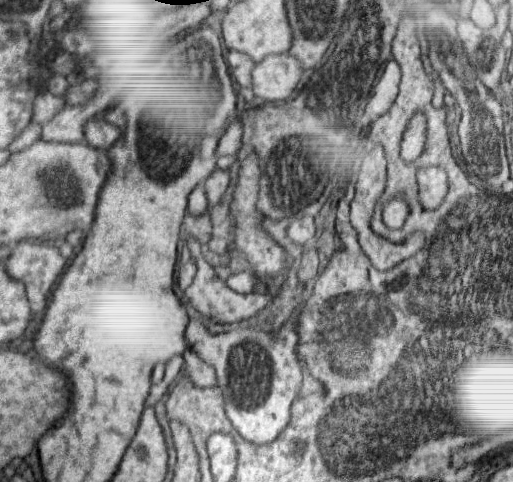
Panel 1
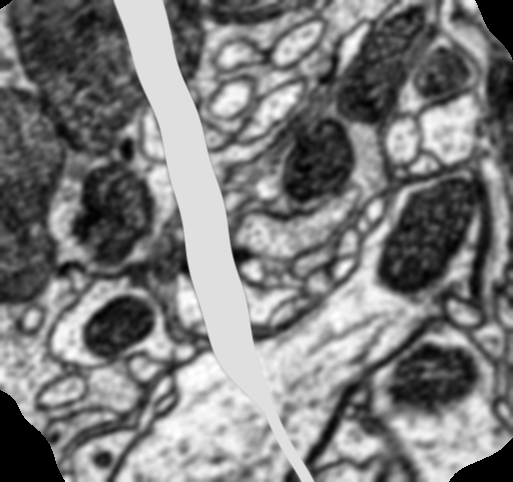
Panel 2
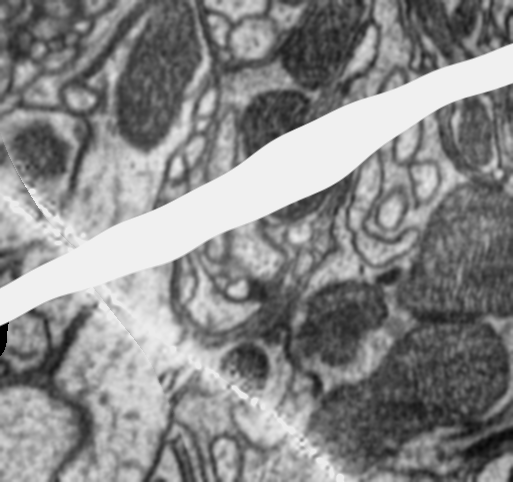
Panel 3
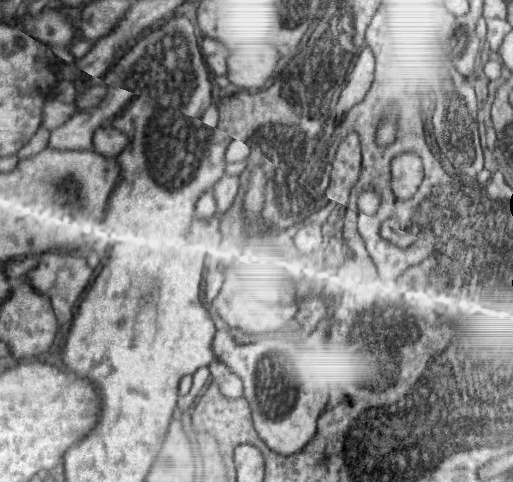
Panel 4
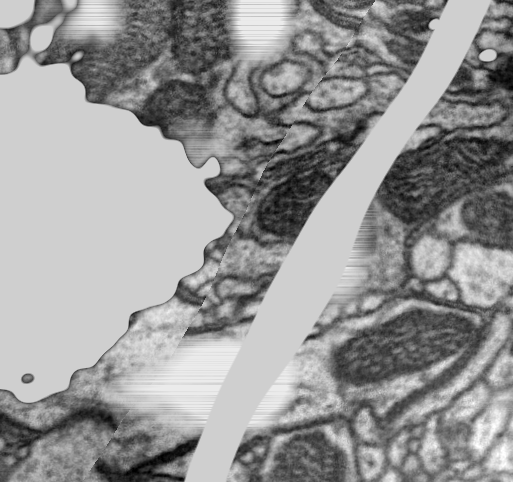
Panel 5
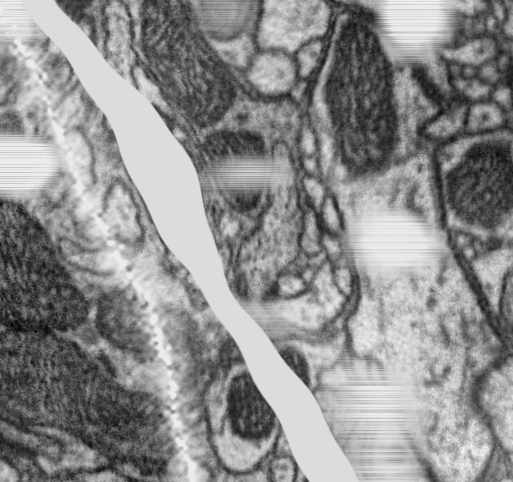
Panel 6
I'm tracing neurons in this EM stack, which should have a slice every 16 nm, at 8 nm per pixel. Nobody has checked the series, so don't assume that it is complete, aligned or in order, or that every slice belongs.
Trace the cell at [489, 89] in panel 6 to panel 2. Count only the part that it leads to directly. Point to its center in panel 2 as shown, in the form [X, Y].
[506, 315]

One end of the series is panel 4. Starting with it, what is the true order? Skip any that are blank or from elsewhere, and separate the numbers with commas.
4, 1, 3, 2, 5, 6

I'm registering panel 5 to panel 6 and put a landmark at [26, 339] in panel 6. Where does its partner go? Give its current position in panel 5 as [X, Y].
[162, 12]

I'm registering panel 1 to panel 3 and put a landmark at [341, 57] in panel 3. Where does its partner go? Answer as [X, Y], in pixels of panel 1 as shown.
[362, 95]

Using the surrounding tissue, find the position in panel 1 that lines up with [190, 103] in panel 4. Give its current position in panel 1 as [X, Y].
[216, 115]

